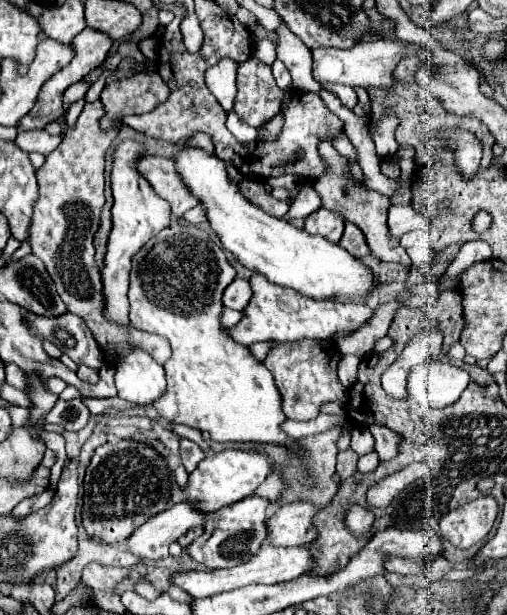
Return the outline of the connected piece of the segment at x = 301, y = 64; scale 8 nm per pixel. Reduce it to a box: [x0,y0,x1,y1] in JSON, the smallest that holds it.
[278,27,322,93]

